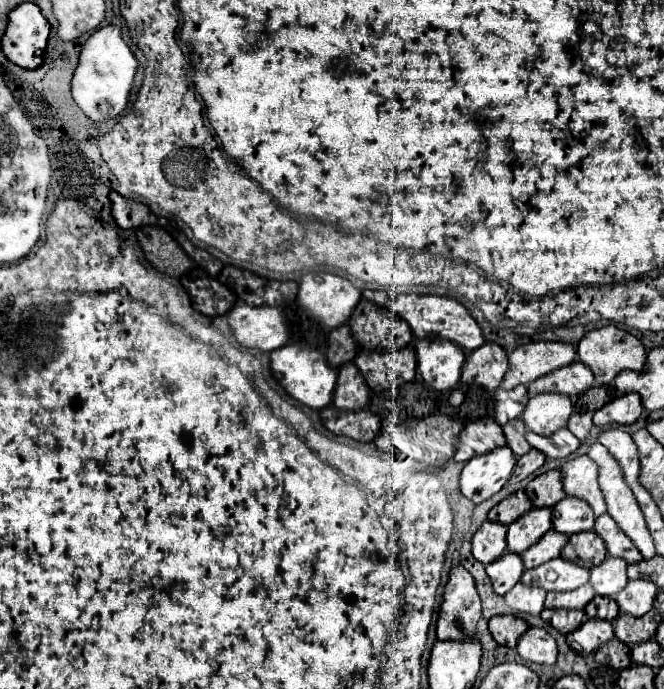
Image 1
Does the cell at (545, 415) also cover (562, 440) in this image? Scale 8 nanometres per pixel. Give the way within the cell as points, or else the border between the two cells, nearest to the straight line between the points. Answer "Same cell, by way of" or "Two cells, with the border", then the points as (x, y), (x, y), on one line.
Two cells, with the border (527, 431), (548, 437), (566, 427)

